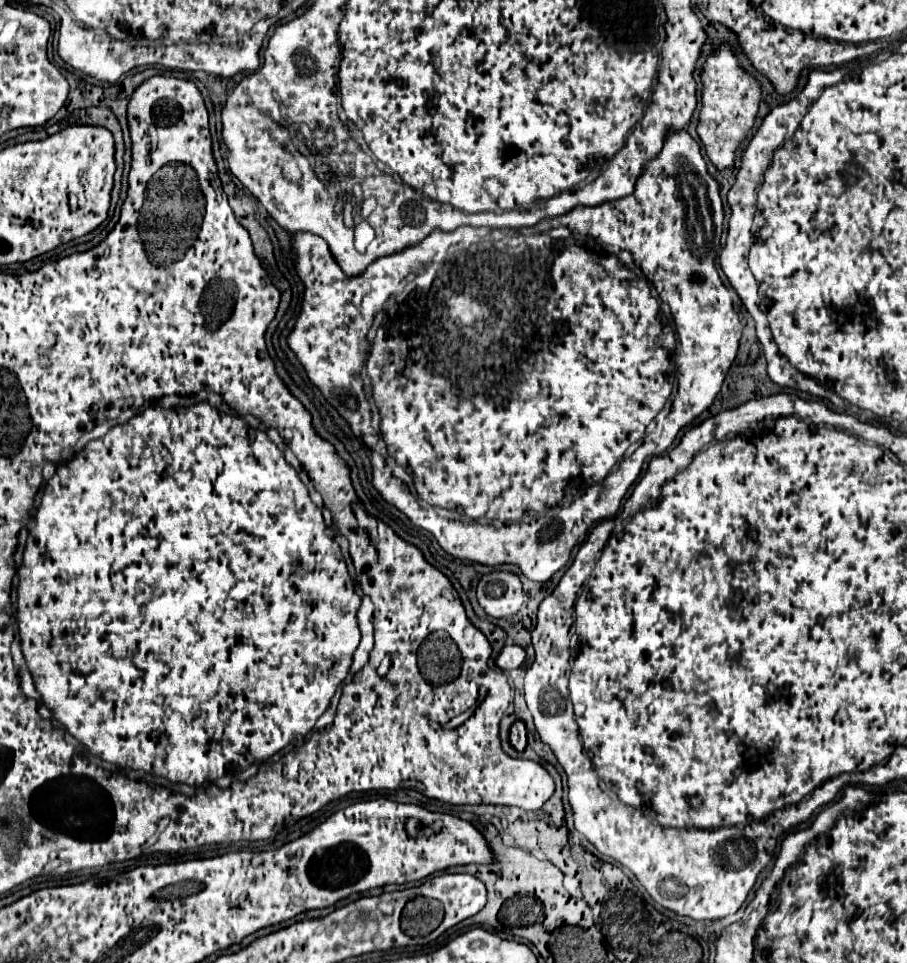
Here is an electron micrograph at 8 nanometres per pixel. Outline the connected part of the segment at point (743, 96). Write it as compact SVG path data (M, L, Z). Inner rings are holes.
M718 44L714 52L706 58L700 70L702 78L702 108L698 114L698 136L704 144L706 156L718 170L730 168L736 156L740 142L746 138L748 130L756 120L762 86L760 82L750 76L738 62L730 44Z

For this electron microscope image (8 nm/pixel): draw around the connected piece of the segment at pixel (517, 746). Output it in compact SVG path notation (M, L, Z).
M516 720L510 728L510 744L514 750L522 752L526 748L526 726L522 720Z

